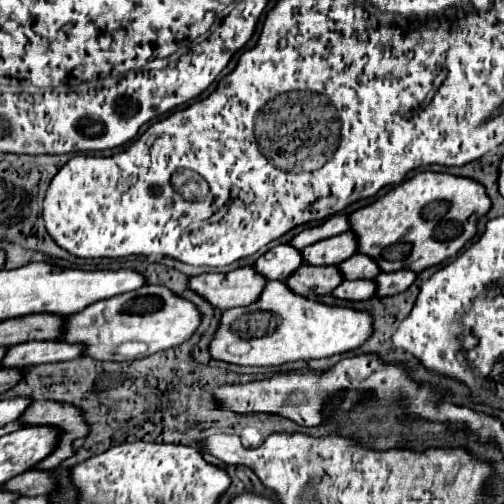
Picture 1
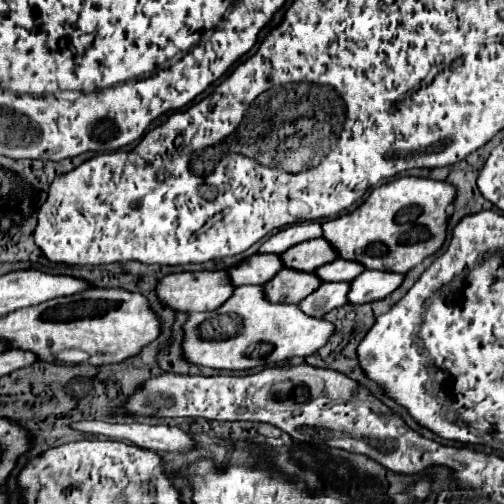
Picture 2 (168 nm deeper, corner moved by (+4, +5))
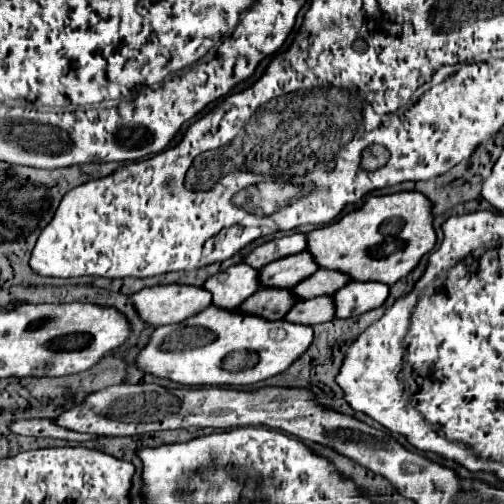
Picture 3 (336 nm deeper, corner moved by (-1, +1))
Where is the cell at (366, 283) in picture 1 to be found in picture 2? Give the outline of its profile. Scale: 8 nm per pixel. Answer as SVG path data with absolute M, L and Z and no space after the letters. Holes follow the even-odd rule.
M326 282L320 284L316 292L306 296L298 306L304 314L312 318L322 318L334 308L340 308L346 304L346 294L348 294L350 284L348 282Z

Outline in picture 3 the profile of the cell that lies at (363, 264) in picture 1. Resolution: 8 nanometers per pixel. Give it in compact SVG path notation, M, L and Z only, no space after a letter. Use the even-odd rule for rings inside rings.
M319 268L313 276L301 280L293 292L301 298L301 300L309 300L313 296L323 296L323 294L335 294L339 288L343 288L345 284L349 284L349 276L345 276L343 272L333 272L333 270L325 270Z

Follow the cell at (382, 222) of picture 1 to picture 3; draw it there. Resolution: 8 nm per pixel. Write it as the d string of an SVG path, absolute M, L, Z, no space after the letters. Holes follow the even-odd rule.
M395 192L387 196L371 196L363 208L345 214L337 222L307 234L307 250L321 268L341 270L353 280L377 280L395 284L405 278L419 260L433 250L433 204L421 192Z

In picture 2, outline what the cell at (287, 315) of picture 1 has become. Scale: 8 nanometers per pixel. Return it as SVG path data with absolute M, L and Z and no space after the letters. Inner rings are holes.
M240 286L234 288L232 296L212 312L196 312L190 314L188 320L182 324L184 338L182 338L182 356L186 362L194 366L206 366L216 370L252 370L258 366L274 366L280 362L286 362L294 356L310 356L318 348L322 348L328 342L328 336L332 336L332 324L328 324L322 318L304 316L298 306L294 304L272 304L266 300L262 286Z

